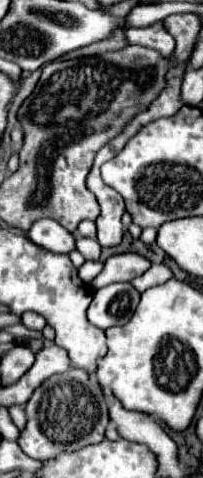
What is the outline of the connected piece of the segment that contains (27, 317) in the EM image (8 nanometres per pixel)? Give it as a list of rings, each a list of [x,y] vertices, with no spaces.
[[[25,312],[21,316],[21,323],[35,331],[41,331],[47,325],[45,319],[34,312]]]

